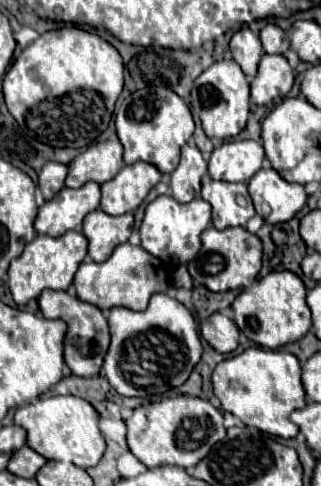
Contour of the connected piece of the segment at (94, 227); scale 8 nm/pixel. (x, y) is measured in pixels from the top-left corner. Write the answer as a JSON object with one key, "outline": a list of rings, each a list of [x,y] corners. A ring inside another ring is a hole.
{"outline":[[[94,210],[84,218],[84,236],[88,238],[88,256],[94,262],[104,262],[116,246],[128,242],[134,228],[134,216],[110,216]]]}

